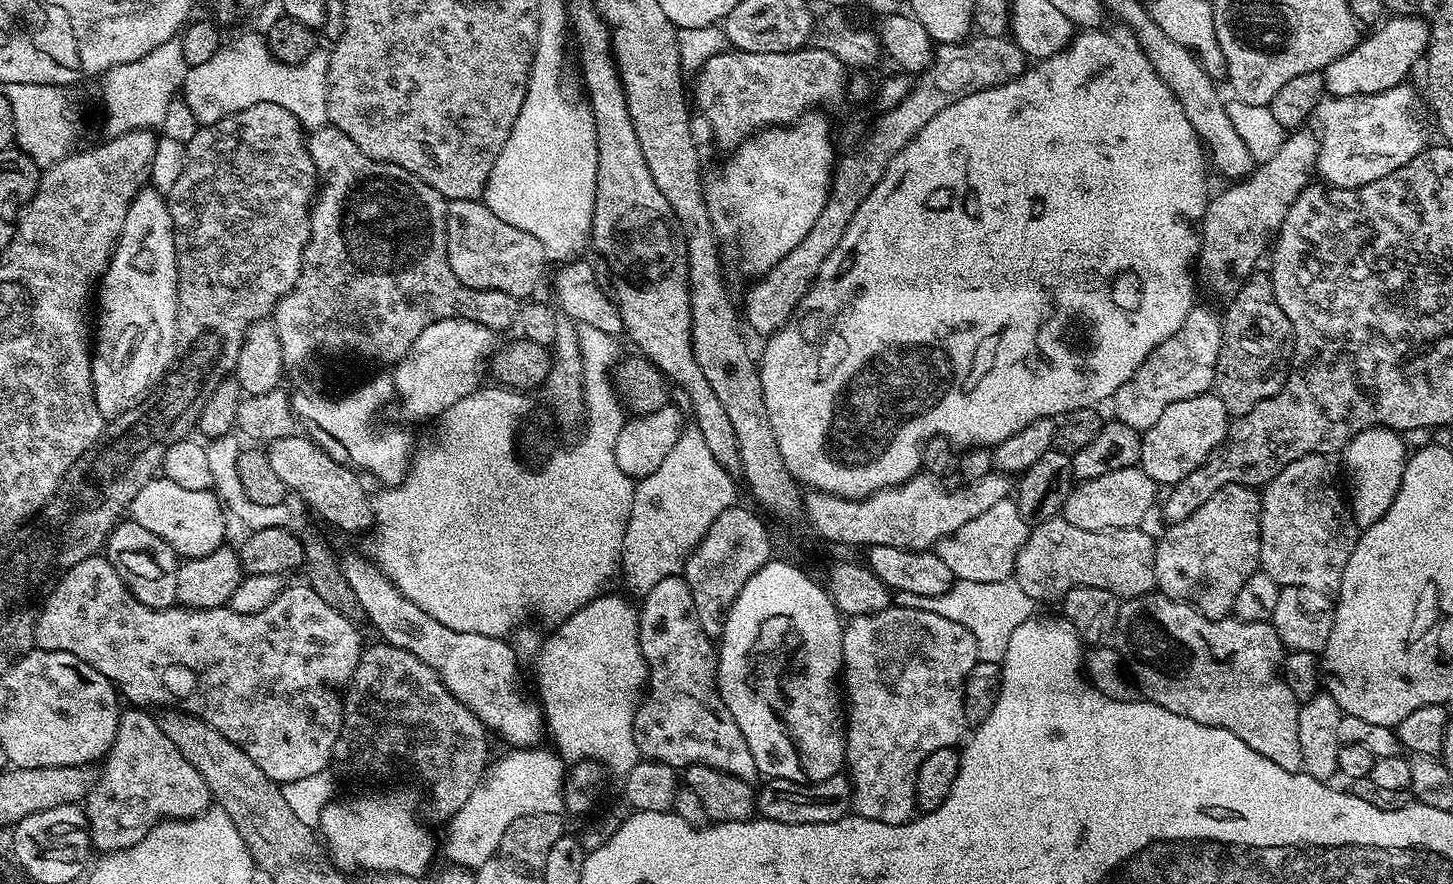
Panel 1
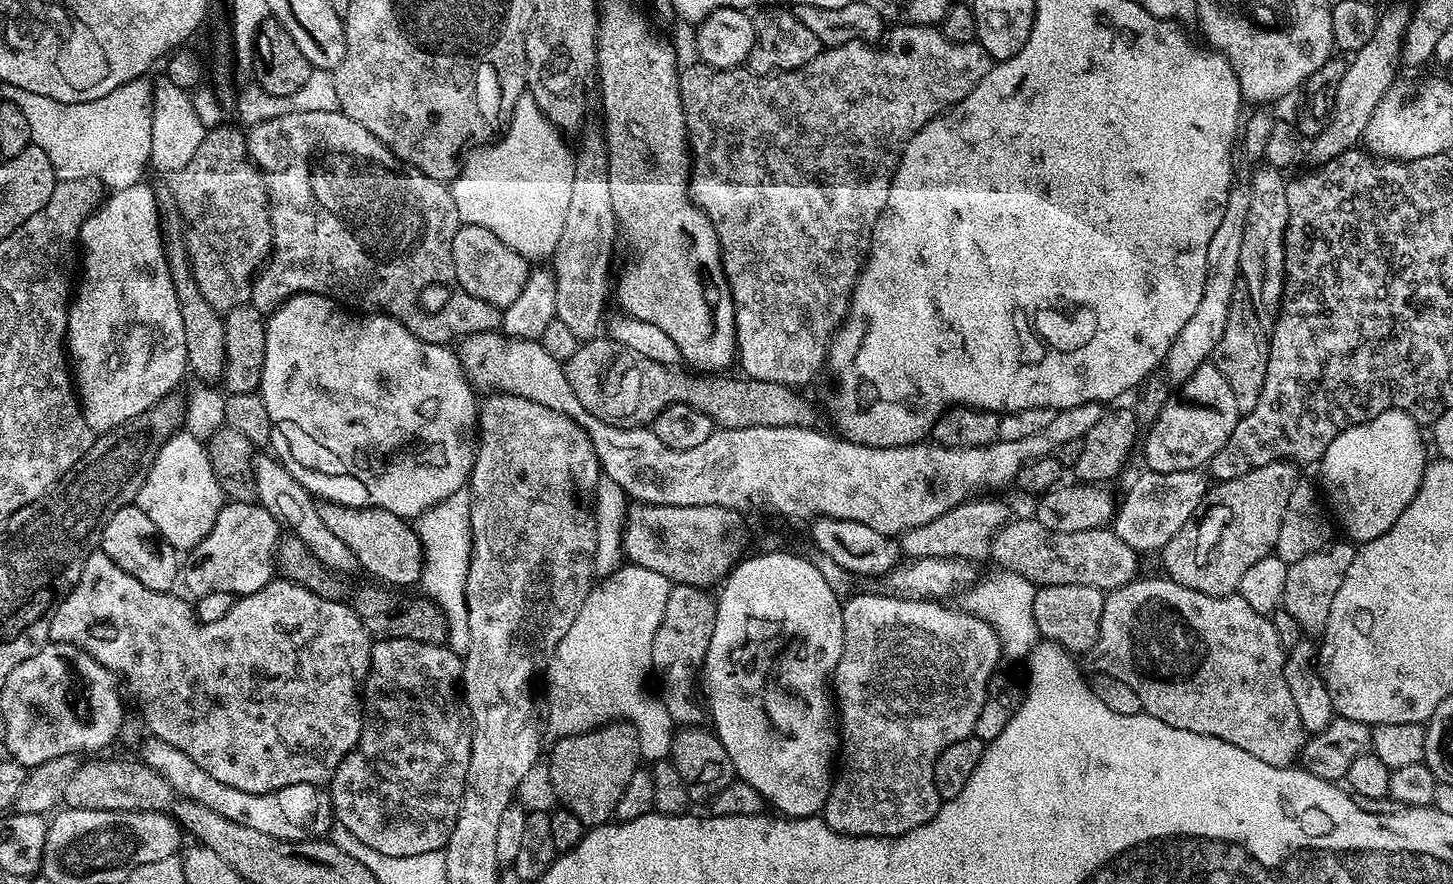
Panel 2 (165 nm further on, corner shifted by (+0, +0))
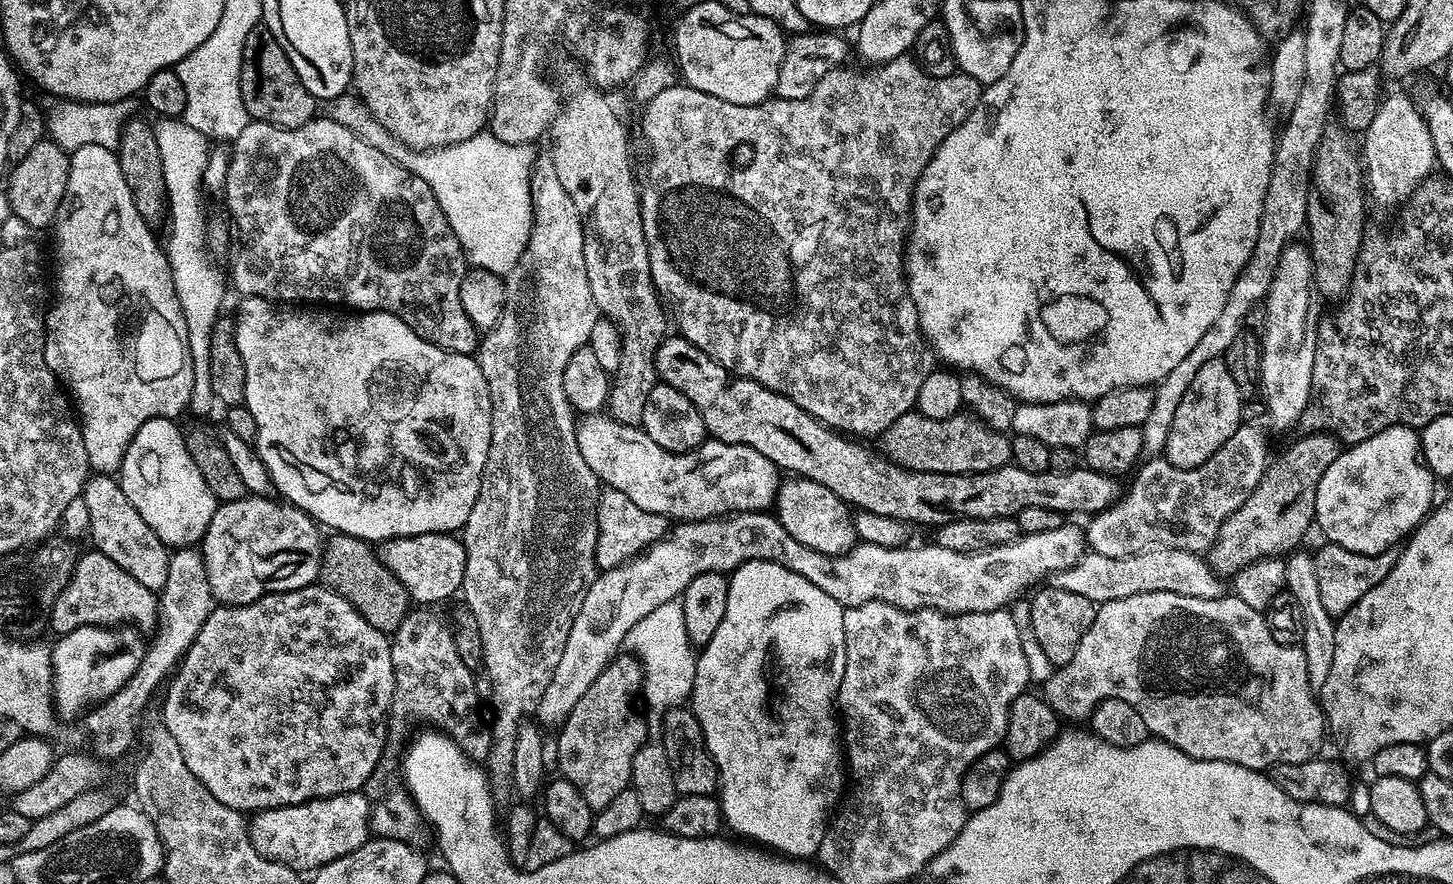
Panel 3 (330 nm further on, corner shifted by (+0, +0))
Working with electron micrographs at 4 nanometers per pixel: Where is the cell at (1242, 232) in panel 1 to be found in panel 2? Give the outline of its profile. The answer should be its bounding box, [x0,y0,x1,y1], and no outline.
[1310,30,1400,162]

